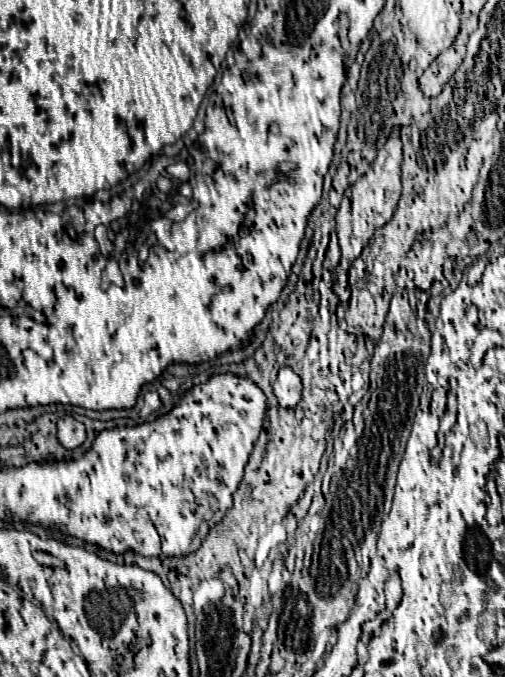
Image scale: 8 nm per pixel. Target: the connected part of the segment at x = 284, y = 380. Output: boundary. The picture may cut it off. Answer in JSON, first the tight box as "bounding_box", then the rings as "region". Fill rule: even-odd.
{"bounding_box":[273,366,303,408],"region":[[[285,366],[279,370],[277,380],[273,384],[273,390],[275,390],[275,396],[277,396],[281,406],[293,408],[301,400],[301,388],[303,388],[301,380],[291,368]]]}

